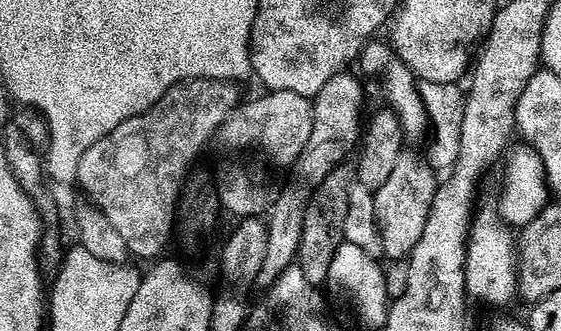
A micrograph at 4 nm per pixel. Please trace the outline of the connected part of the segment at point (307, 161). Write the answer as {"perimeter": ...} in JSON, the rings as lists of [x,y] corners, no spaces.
{"perimeter":[[[339,73],[333,75],[328,81],[328,85],[324,85],[324,89],[320,89],[320,93],[315,95],[312,100],[314,104],[312,133],[309,134],[308,143],[304,145],[300,157],[295,161],[288,181],[283,182],[280,193],[276,197],[274,204],[271,205],[268,218],[265,220],[266,232],[268,233],[268,253],[264,257],[264,265],[258,274],[259,284],[269,285],[273,283],[284,268],[291,266],[295,262],[298,246],[300,245],[300,237],[302,236],[302,225],[306,216],[306,210],[310,204],[310,198],[313,197],[315,189],[324,181],[324,177],[328,177],[328,173],[332,173],[332,169],[339,166],[345,160],[342,158],[350,150],[353,152],[356,144],[359,142],[360,123],[358,127],[358,118],[362,115],[362,83],[356,76],[346,74]]]}

